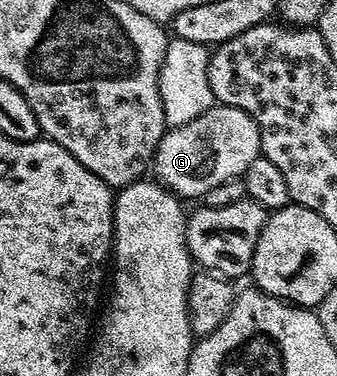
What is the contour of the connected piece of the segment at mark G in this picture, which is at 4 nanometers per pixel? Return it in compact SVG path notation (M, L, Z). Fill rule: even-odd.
M213 104L206 112L202 112L202 116L190 120L190 124L173 126L165 133L164 139L156 149L154 178L181 199L200 200L206 192L210 192L210 188L215 188L217 184L241 177L246 172L246 168L250 168L250 164L254 164L254 160L259 157L261 157L261 152L258 124L254 124L254 120L249 114L242 112L242 108Z

